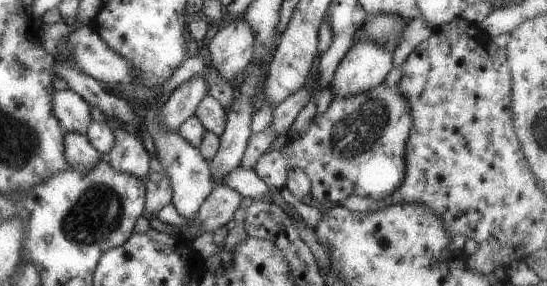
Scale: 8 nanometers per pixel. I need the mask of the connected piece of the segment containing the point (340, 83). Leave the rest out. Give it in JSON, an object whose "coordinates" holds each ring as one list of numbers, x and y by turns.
{"coordinates":[[358,41,335,70,330,84,333,98,351,97,383,84,392,70,393,52,377,41]]}

